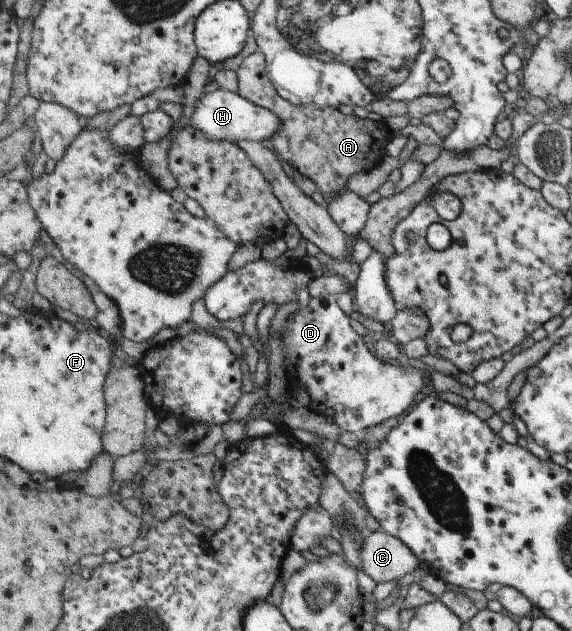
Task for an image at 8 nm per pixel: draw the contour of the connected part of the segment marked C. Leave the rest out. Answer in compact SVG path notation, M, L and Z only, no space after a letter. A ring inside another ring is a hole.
M384 530L368 533L361 548L363 572L376 584L394 582L404 574L419 574L420 558L402 539Z

